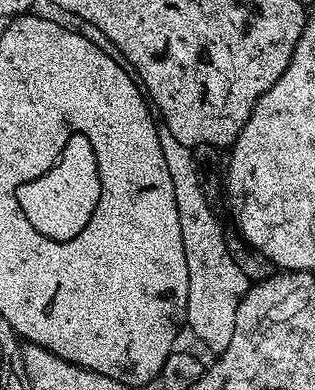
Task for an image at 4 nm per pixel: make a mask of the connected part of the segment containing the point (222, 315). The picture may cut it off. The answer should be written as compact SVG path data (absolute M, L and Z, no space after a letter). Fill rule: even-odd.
M164 124L158 125L159 144L163 148L163 160L167 160L167 172L171 172L171 184L175 188L175 208L179 212L179 228L183 232L183 252L187 256L187 272L189 273L189 291L187 292L187 304L185 305L184 321L189 322L189 326L193 329L193 334L212 352L220 352L227 348L227 344L231 344L231 335L235 333L235 312L239 312L239 304L243 300L243 296L249 290L251 285L249 278L243 276L243 271L239 269L239 264L235 264L235 260L231 260L231 252L227 252L226 231L221 231L221 222L216 218L214 207L210 206L207 196L203 196L203 188L199 188L199 176L195 168L195 160L193 159L192 149L183 144L179 144L179 140L175 140L175 136L171 136L171 128L167 128Z

